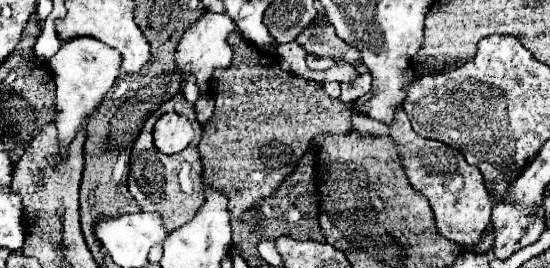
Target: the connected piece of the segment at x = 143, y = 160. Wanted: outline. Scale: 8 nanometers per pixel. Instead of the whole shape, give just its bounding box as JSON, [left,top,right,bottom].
[129,92,205,232]

